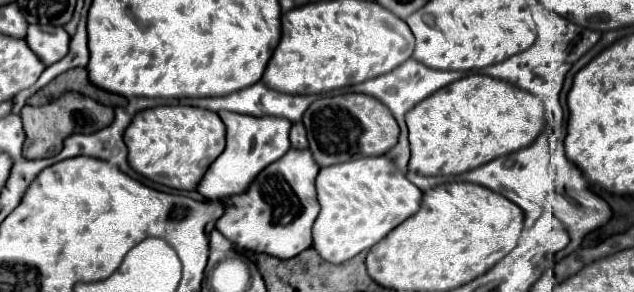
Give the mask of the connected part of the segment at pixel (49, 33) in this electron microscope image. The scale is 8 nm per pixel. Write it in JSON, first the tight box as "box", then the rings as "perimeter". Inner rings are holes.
{"box":[27,25,69,65],"perimeter":[[[29,25],[27,31],[27,45],[31,51],[45,63],[53,65],[57,63],[63,55],[69,51],[69,35],[63,27],[53,27],[53,25]]]}

